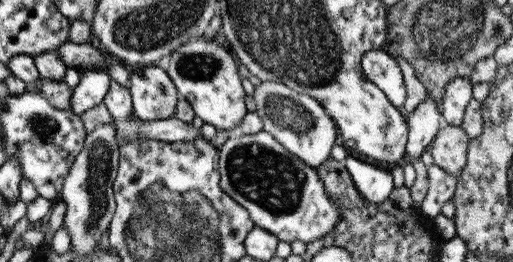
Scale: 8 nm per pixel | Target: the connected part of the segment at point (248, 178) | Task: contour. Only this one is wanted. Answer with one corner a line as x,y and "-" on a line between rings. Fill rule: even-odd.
259,130
257,134
244,134
236,139
227,139
219,148
219,174
221,174
221,190
228,194
248,210
255,227
268,230
280,241
295,242
301,240
305,244
328,236
333,227
341,221
341,206
327,194
323,180
317,170
307,166
303,160
291,154
271,133

